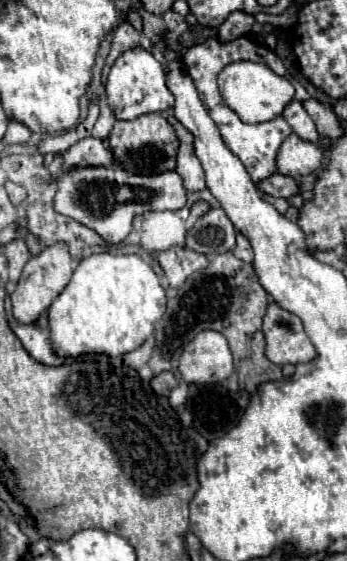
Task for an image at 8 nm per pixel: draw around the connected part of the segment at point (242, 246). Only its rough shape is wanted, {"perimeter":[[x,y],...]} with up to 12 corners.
{"perimeter":[[237,234],[233,254],[247,264],[253,262],[253,248],[243,234]]}

